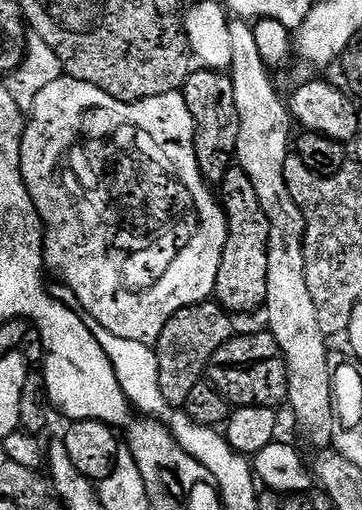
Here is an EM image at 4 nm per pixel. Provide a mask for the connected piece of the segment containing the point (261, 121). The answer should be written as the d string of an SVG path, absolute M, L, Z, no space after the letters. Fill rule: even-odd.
M231 20L229 21L229 41L233 48L233 60L231 61L230 76L233 80L233 96L237 100L237 116L239 117L239 131L237 132L237 148L235 149L234 161L245 172L245 176L249 176L250 182L253 184L253 192L257 192L257 200L261 200L261 208L265 208L265 216L269 220L269 280L267 281L267 296L264 302L264 311L267 310L267 330L272 334L279 344L284 354L286 368L288 372L288 396L287 404L291 406L294 416L297 418L304 436L315 450L328 449L334 441L334 430L337 425L334 418L334 385L331 383L331 374L328 369L329 346L327 346L327 335L321 332L321 326L317 321L317 308L314 307L313 296L309 296L309 284L305 284L305 252L303 251L303 233L307 225L301 216L301 208L297 208L297 204L293 200L293 196L289 196L289 184L285 184L285 160L289 156L289 147L292 145L293 138L293 119L286 101L279 99L279 94L275 91L275 82L271 79L272 71L265 64L265 60L261 60L261 52L257 52L257 40L252 23L247 20Z

